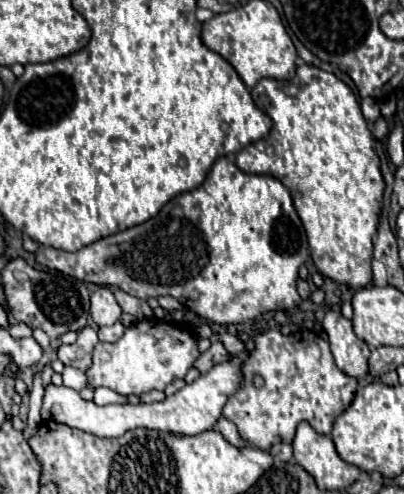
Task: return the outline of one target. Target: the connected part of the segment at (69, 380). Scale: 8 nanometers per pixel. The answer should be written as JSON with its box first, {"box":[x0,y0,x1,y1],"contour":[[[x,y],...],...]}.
{"box":[61,366,87,391],"contour":[[[66,366],[61,375],[65,387],[71,387],[71,389],[79,391],[79,389],[83,389],[83,387],[87,386],[85,373],[76,368]]]}

